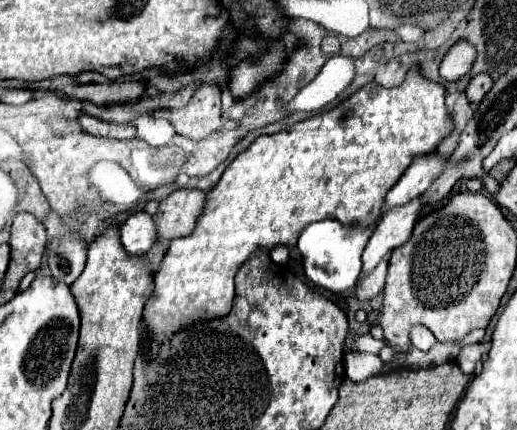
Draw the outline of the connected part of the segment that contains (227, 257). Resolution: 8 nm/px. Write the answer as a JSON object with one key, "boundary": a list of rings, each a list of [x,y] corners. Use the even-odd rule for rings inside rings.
{"boundary":[[[413,67],[399,87],[385,89],[377,83],[365,85],[327,113],[317,113],[277,135],[257,137],[249,149],[237,155],[221,175],[219,183],[207,193],[203,213],[197,217],[193,233],[169,243],[157,273],[153,275],[155,291],[143,311],[147,331],[159,343],[165,343],[177,331],[203,323],[203,319],[211,321],[229,315],[235,297],[233,279],[237,269],[257,255],[259,249],[271,251],[277,245],[289,247],[289,257],[301,261],[295,247],[297,237],[313,221],[335,219],[345,225],[357,223],[359,227],[377,223],[387,191],[399,181],[413,157],[431,153],[451,133],[451,127],[453,123],[445,109],[445,87],[425,79],[419,69]]]}

